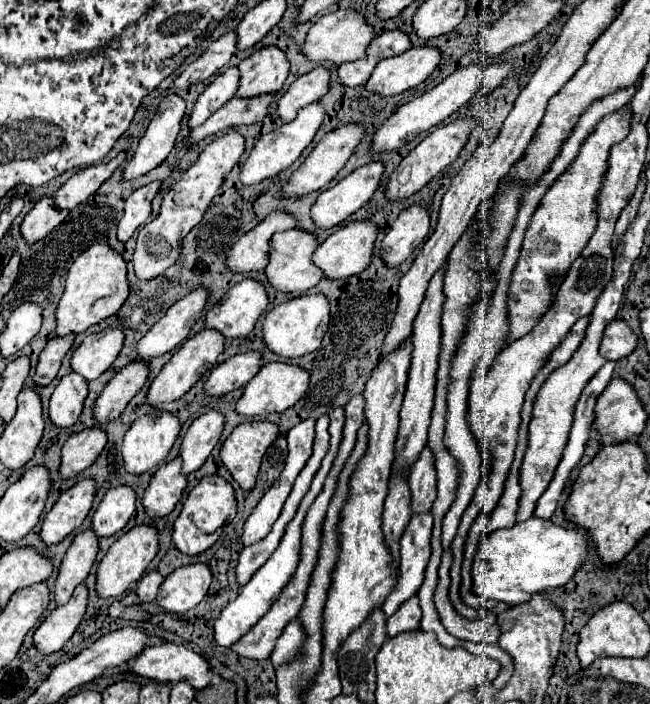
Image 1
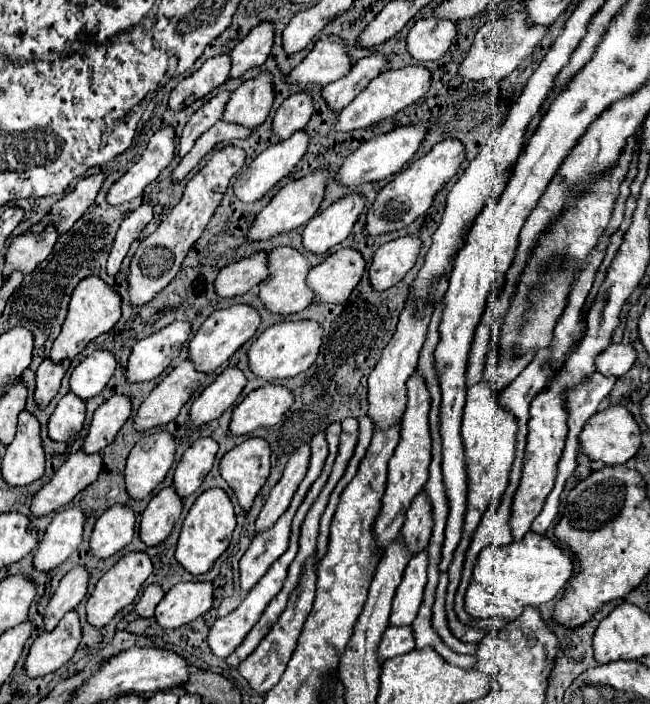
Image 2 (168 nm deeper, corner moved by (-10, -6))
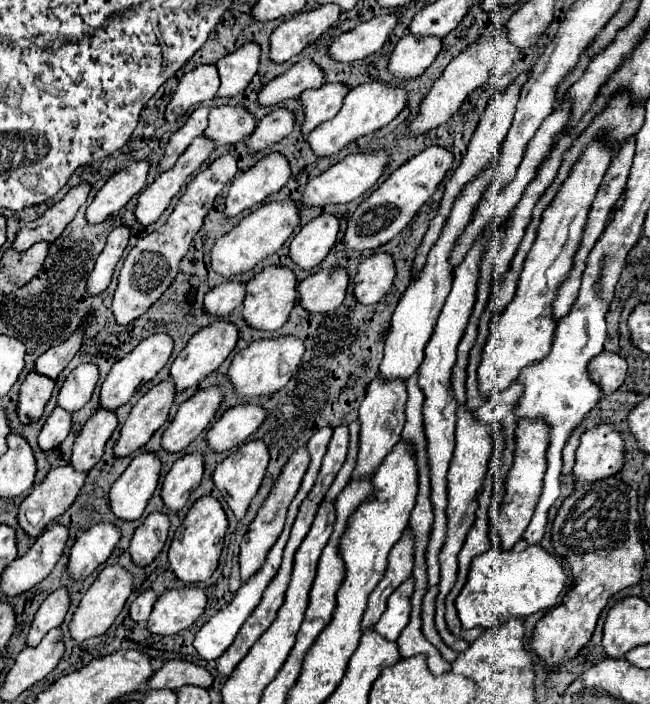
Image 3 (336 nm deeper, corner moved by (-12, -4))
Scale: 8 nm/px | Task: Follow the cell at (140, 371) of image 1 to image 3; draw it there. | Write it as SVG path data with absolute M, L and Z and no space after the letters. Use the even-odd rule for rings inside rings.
M98 410L88 418L88 422L82 426L80 434L74 440L70 466L78 472L88 472L94 468L94 464L102 458L104 446L108 438L112 436L118 420L114 412Z

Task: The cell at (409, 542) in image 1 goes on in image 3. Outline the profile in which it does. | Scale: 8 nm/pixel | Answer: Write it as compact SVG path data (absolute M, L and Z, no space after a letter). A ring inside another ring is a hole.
M408 578L404 584L400 584L400 588L396 588L396 592L392 592L392 596L388 598L386 612L374 624L374 632L378 632L382 638L390 642L396 640L404 630L404 626L408 624L408 612L410 612L408 600L412 596L412 582L414 578Z

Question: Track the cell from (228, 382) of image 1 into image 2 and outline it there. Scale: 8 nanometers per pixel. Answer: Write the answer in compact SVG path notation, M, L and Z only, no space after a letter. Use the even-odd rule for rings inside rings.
M226 368L212 384L208 384L202 394L194 400L190 408L188 426L200 426L218 418L224 410L236 404L248 378L240 368Z

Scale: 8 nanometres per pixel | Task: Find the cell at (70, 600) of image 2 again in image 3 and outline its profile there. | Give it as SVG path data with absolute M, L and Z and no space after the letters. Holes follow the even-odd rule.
M58 588L56 592L52 592L38 608L28 636L26 636L26 646L36 646L40 644L40 640L52 630L58 628L64 622L64 616L68 612L70 606L70 598L68 598L68 590L66 588Z

